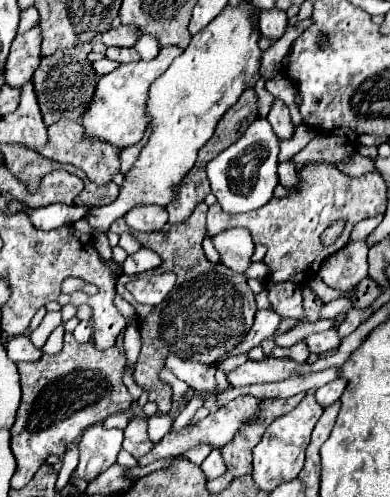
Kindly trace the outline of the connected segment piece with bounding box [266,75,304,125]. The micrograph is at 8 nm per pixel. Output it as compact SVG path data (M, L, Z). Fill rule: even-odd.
M276 75L272 77L270 81L266 81L266 91L272 93L274 97L278 97L280 101L284 101L290 109L290 115L292 115L292 121L294 125L302 125L302 115L298 111L298 105L296 105L296 91L294 91L294 85L288 81L288 77L284 75Z

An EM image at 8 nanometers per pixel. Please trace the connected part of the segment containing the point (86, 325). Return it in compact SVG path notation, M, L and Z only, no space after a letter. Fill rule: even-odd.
M80 321L80 325L74 329L74 337L78 343L88 343L92 339L92 325L90 321Z

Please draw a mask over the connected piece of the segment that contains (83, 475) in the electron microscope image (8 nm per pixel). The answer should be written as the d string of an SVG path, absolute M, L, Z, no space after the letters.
M96 423L82 433L78 447L80 463L74 471L74 477L92 481L116 463L116 457L122 449L122 431L106 429L102 423Z

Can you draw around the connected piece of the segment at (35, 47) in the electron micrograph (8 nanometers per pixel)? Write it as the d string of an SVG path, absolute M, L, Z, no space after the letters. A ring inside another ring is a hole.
M36 25L28 33L16 35L16 39L12 41L4 71L6 85L20 89L26 81L30 81L40 63L40 57L40 27Z

